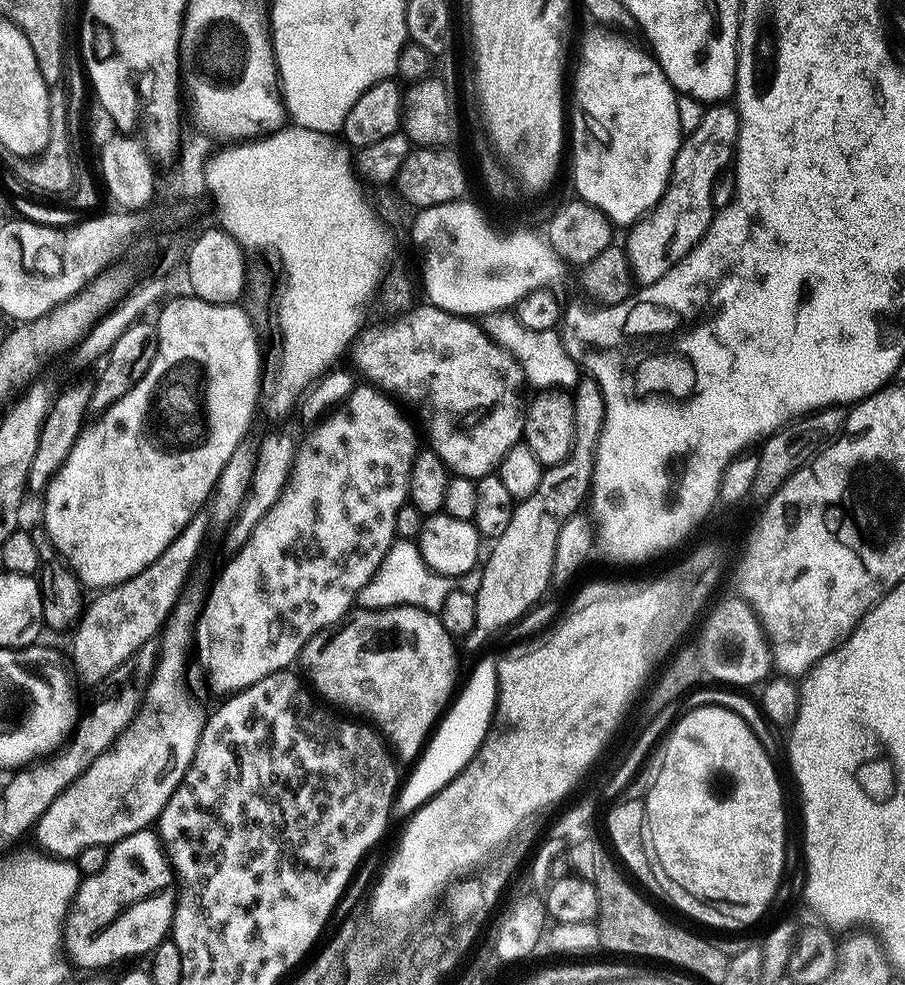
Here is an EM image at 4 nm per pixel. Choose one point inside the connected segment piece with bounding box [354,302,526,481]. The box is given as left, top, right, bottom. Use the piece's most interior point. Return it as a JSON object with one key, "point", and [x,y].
{"point":[470,385]}

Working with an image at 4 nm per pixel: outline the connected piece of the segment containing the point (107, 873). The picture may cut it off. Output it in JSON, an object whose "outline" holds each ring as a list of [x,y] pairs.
{"outline":[[[155,831],[122,837],[111,845],[100,873],[81,879],[64,925],[64,946],[77,969],[108,968],[131,956],[147,957],[172,930],[178,884],[165,845]]]}

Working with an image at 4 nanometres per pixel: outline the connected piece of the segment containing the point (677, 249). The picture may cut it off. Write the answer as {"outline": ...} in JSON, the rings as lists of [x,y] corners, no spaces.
{"outline":[[[712,102],[705,107],[702,122],[698,122],[698,130],[687,133],[681,139],[680,149],[672,160],[672,173],[668,179],[666,190],[660,201],[646,216],[640,217],[635,224],[627,229],[628,244],[626,251],[632,267],[632,275],[641,285],[653,284],[662,278],[671,268],[703,238],[706,230],[712,224],[714,209],[712,207],[712,187],[721,172],[733,163],[736,150],[736,139],[740,133],[740,115],[735,107],[728,102]]]}

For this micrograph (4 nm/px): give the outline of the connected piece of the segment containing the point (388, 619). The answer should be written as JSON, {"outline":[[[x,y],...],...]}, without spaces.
{"outline":[[[407,606],[360,610],[349,615],[335,631],[323,628],[310,637],[308,644],[300,651],[298,664],[304,667],[303,675],[310,681],[311,687],[329,705],[337,704],[332,706],[345,708],[340,710],[371,722],[383,733],[391,751],[401,761],[412,762],[424,751],[433,729],[453,699],[458,681],[452,673],[456,658],[456,648],[452,644],[455,644],[454,637],[444,629],[435,611]]]}

